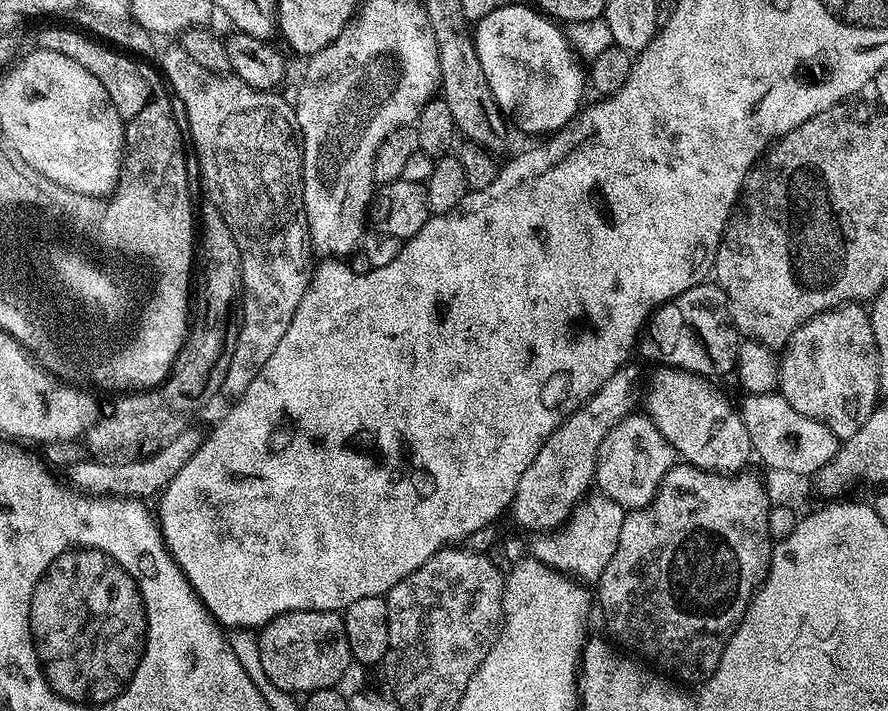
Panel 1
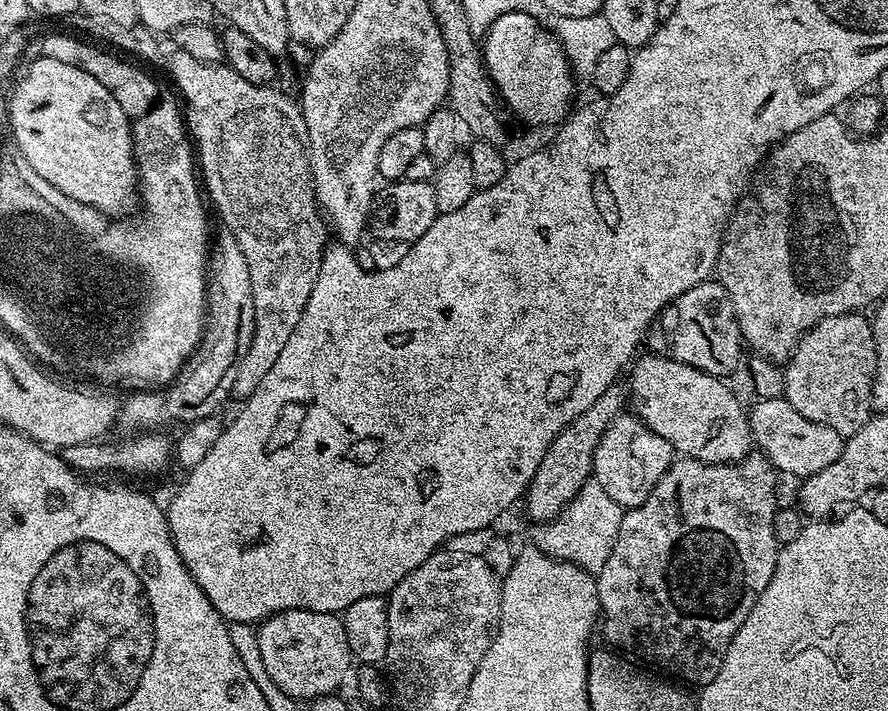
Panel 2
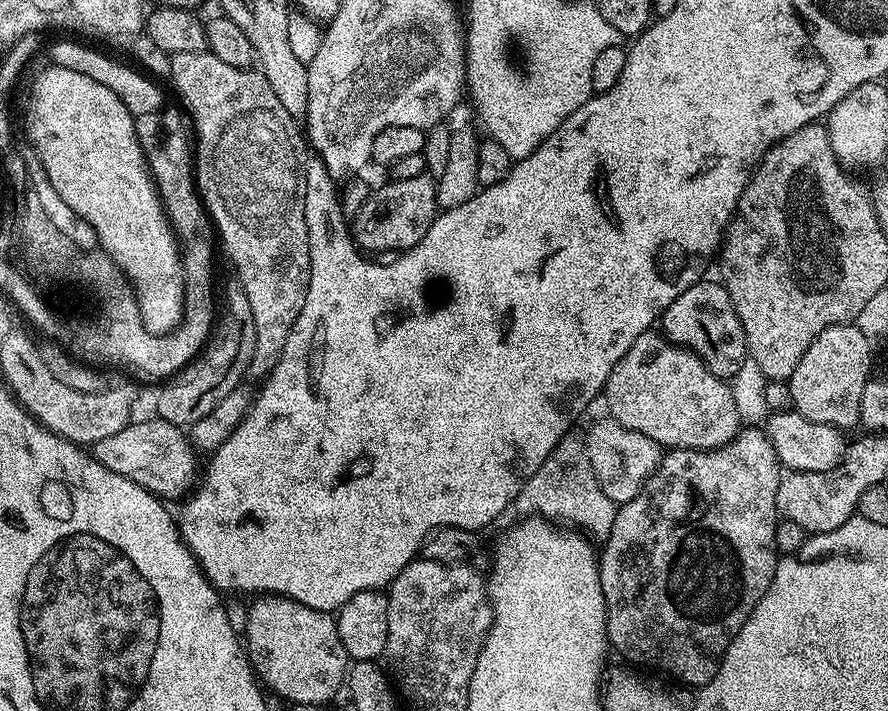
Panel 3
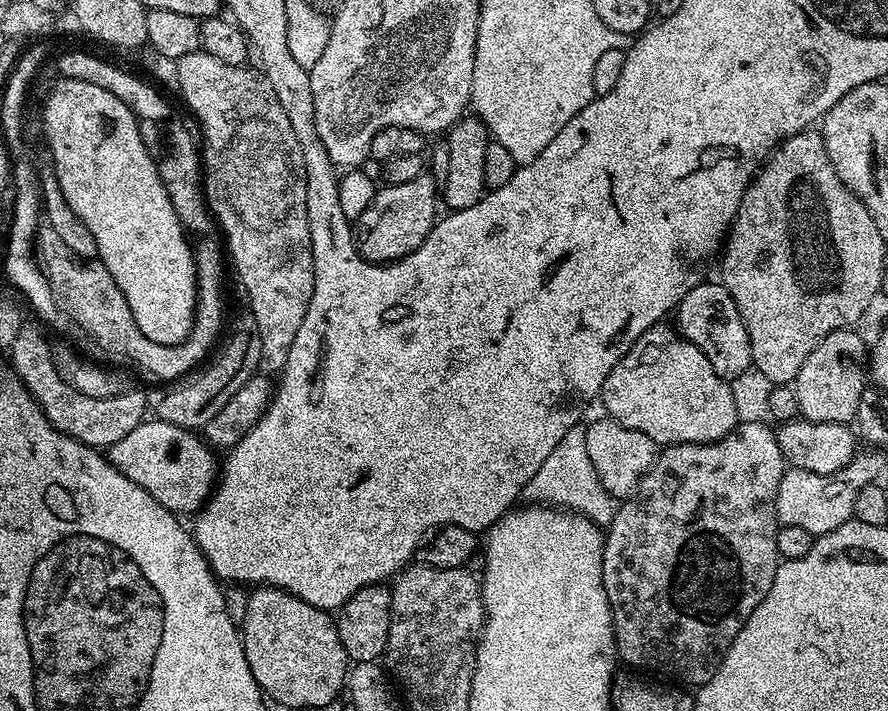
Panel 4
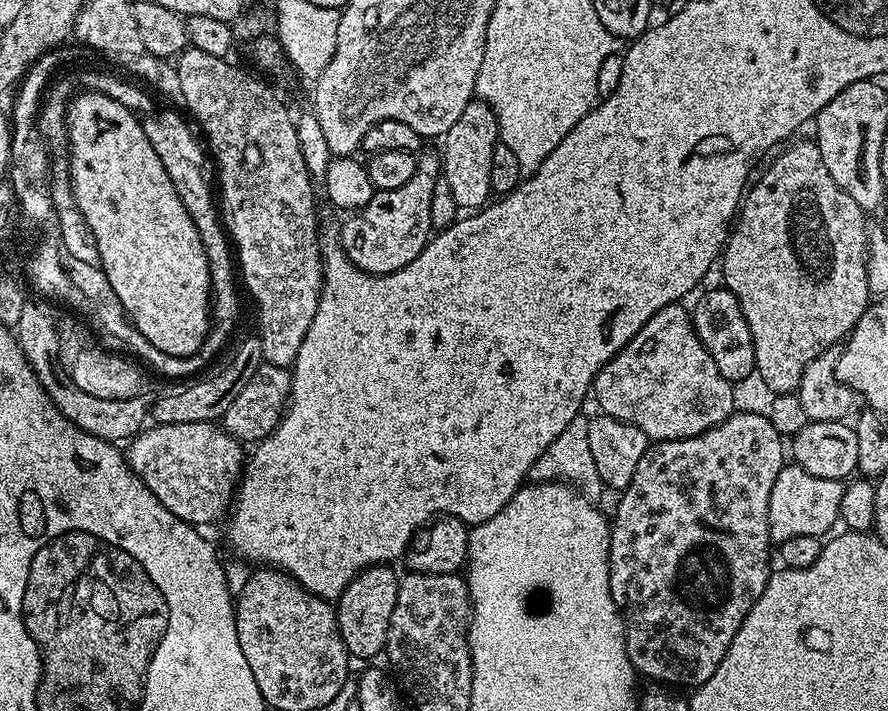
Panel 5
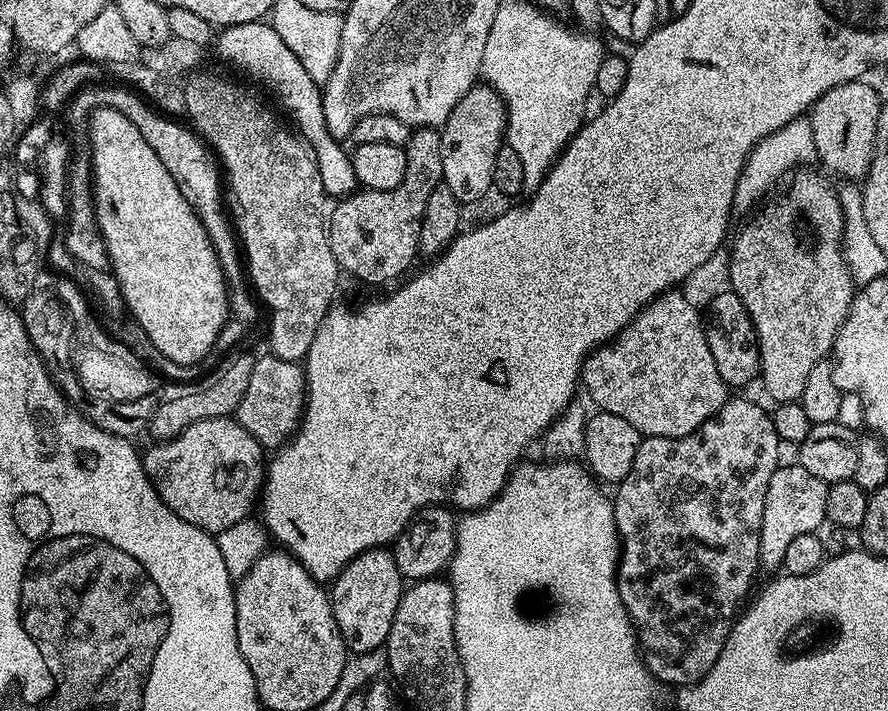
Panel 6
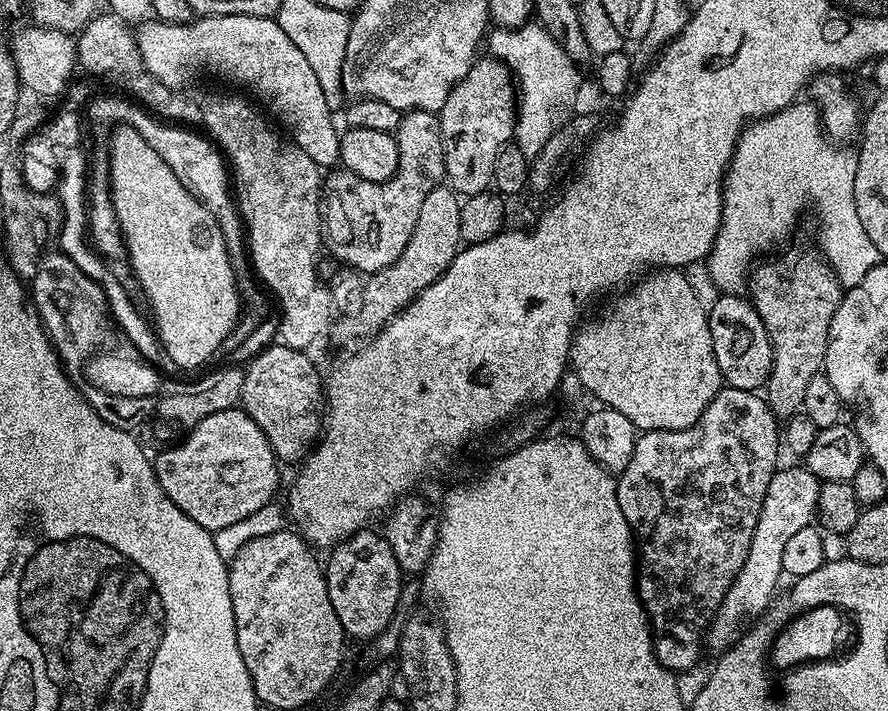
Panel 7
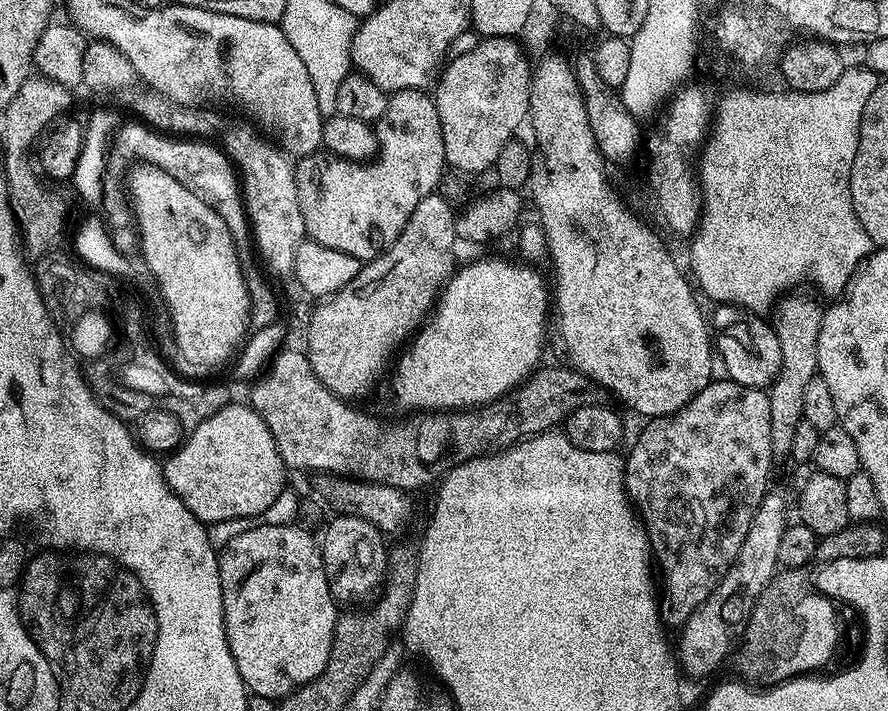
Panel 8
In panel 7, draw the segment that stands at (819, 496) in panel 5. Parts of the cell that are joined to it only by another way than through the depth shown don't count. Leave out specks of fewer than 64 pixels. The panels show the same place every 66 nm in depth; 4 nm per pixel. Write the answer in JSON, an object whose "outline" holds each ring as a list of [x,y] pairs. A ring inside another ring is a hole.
{"outline":[[[803,466],[797,468],[781,467],[770,478],[770,486],[766,486],[766,498],[762,502],[762,514],[758,514],[758,526],[754,526],[754,538],[750,538],[750,550],[746,554],[746,562],[742,562],[742,570],[738,570],[738,578],[726,590],[726,598],[718,606],[706,629],[706,648],[712,652],[724,652],[728,647],[739,645],[741,636],[748,631],[750,625],[768,608],[772,595],[776,592],[776,583],[782,580],[782,550],[788,539],[803,528],[809,527],[817,519],[816,503],[821,488],[821,481],[813,472]]]}

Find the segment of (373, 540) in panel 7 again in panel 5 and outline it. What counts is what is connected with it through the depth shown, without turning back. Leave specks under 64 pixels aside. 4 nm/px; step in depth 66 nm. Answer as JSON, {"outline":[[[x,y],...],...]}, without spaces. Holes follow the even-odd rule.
{"outline":[[[376,564],[358,573],[350,586],[342,590],[340,599],[335,601],[336,621],[342,642],[346,646],[349,657],[368,660],[371,656],[381,655],[384,644],[388,641],[390,630],[390,614],[394,614],[394,602],[398,602],[400,581],[395,567]]]}

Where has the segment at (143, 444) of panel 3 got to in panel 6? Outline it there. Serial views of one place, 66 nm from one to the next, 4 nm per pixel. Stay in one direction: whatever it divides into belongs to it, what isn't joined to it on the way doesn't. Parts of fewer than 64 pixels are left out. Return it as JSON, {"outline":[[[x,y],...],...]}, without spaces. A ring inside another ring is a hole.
{"outline":[[[219,416],[218,418],[206,418],[202,422],[194,422],[186,430],[182,430],[175,438],[169,439],[167,442],[156,442],[156,445],[147,453],[143,453],[144,469],[150,478],[150,482],[154,486],[154,490],[162,498],[162,502],[166,502],[166,506],[170,506],[170,510],[174,510],[174,514],[178,514],[178,518],[182,518],[186,522],[190,522],[194,526],[198,526],[203,532],[211,532],[213,534],[220,533],[234,526],[235,523],[249,519],[253,515],[252,507],[257,507],[258,497],[261,495],[264,486],[264,474],[266,471],[266,452],[261,448],[259,442],[245,430],[245,428],[236,421],[232,416]]]}

